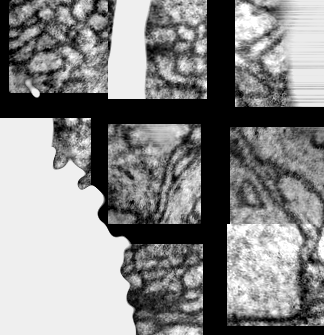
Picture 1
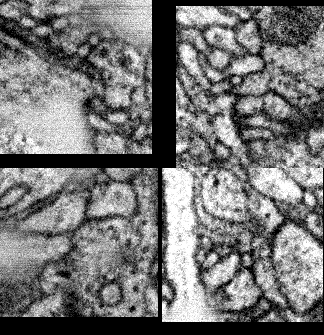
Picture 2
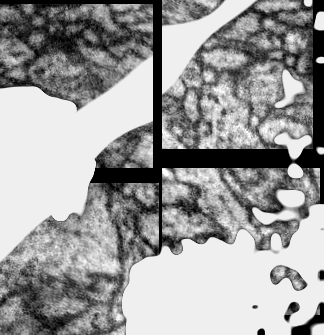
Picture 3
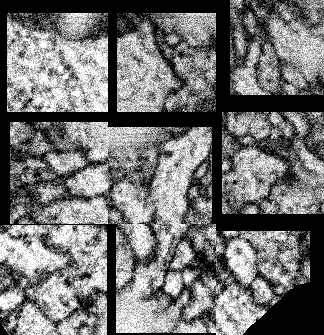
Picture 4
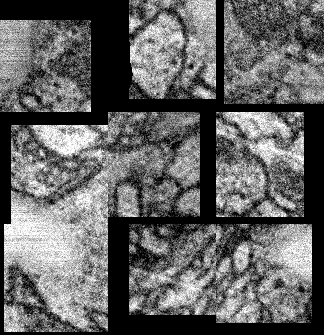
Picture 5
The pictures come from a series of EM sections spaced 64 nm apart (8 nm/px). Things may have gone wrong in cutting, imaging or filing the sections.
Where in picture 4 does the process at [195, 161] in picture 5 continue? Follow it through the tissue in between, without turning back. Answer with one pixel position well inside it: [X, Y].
[130, 199]

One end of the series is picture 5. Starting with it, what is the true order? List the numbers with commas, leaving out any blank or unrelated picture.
5, 2, 1, 3, 4

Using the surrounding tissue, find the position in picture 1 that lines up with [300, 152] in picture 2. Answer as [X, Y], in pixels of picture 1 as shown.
[174, 5]

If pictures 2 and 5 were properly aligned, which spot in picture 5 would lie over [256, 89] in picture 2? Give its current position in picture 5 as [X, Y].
[299, 79]

